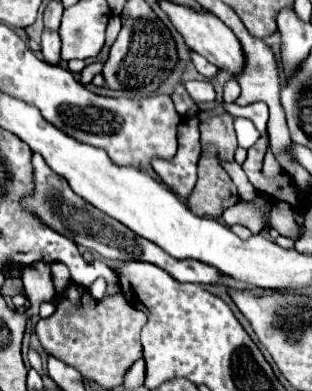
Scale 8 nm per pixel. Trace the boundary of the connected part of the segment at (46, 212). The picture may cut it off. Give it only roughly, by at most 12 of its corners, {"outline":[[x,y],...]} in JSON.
{"outline":[[33,154],[23,206],[103,258],[141,260],[177,282],[223,284],[219,270],[175,262],[83,202]]}

